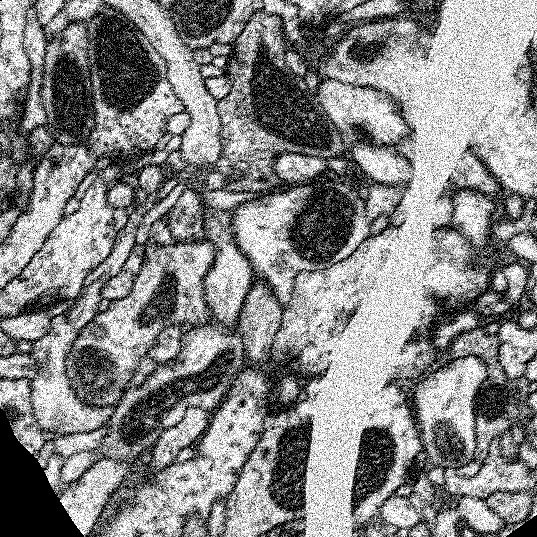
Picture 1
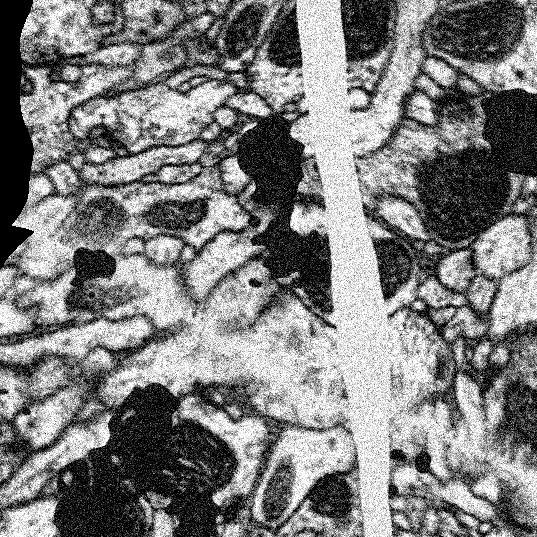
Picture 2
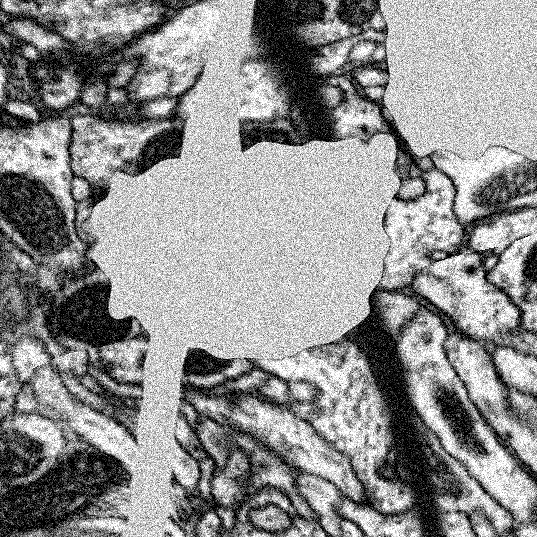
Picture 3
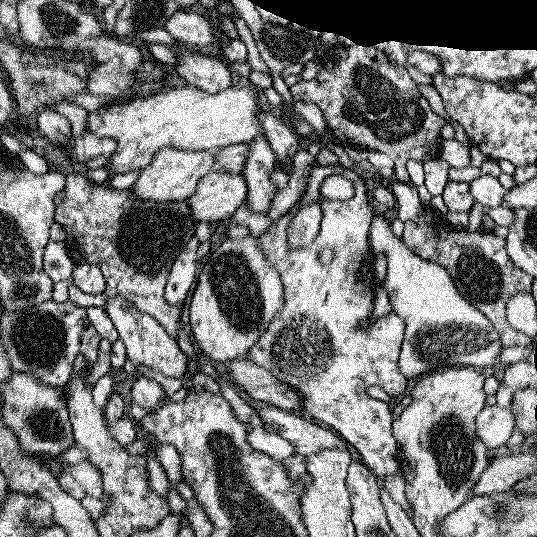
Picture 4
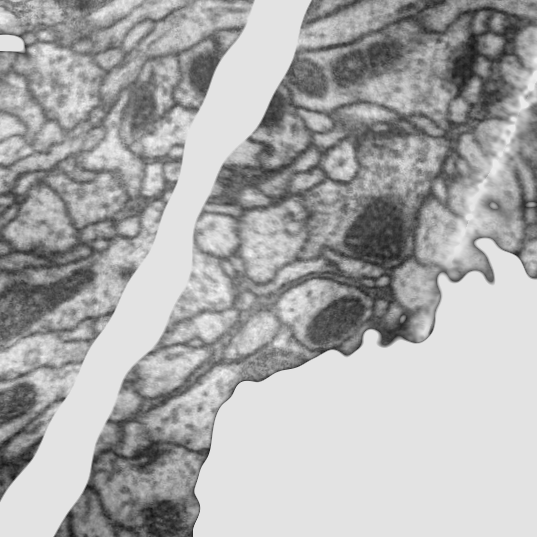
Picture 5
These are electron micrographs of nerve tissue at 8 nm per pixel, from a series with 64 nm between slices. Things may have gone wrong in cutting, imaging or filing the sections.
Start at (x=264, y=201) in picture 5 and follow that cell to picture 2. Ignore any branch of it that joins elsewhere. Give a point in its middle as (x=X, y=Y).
(x=296, y=56)

